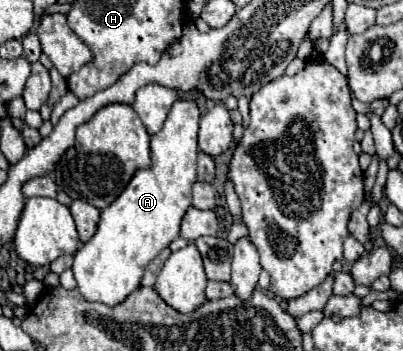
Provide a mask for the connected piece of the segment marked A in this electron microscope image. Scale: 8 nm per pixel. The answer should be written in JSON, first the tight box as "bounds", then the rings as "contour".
{"bounds":[72,98,200,306],"contour":[[[178,98],[172,104],[162,130],[150,138],[152,168],[136,172],[132,176],[122,194],[106,210],[102,210],[96,234],[74,254],[72,270],[78,282],[78,290],[86,300],[102,302],[108,306],[124,300],[130,292],[134,292],[140,286],[140,278],[144,274],[146,264],[152,258],[156,258],[158,252],[166,248],[174,238],[178,238],[180,220],[186,214],[186,210],[192,206],[192,184],[197,181],[198,122],[200,122],[200,108],[194,100]]]}

